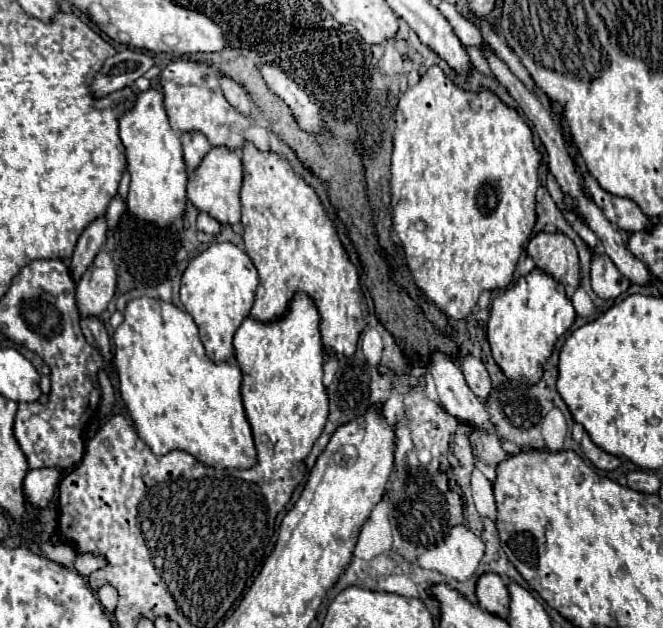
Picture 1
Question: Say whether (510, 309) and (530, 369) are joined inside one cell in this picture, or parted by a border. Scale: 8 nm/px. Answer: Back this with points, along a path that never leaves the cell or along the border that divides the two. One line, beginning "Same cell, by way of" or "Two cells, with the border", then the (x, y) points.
Same cell, by way of (530, 373)

